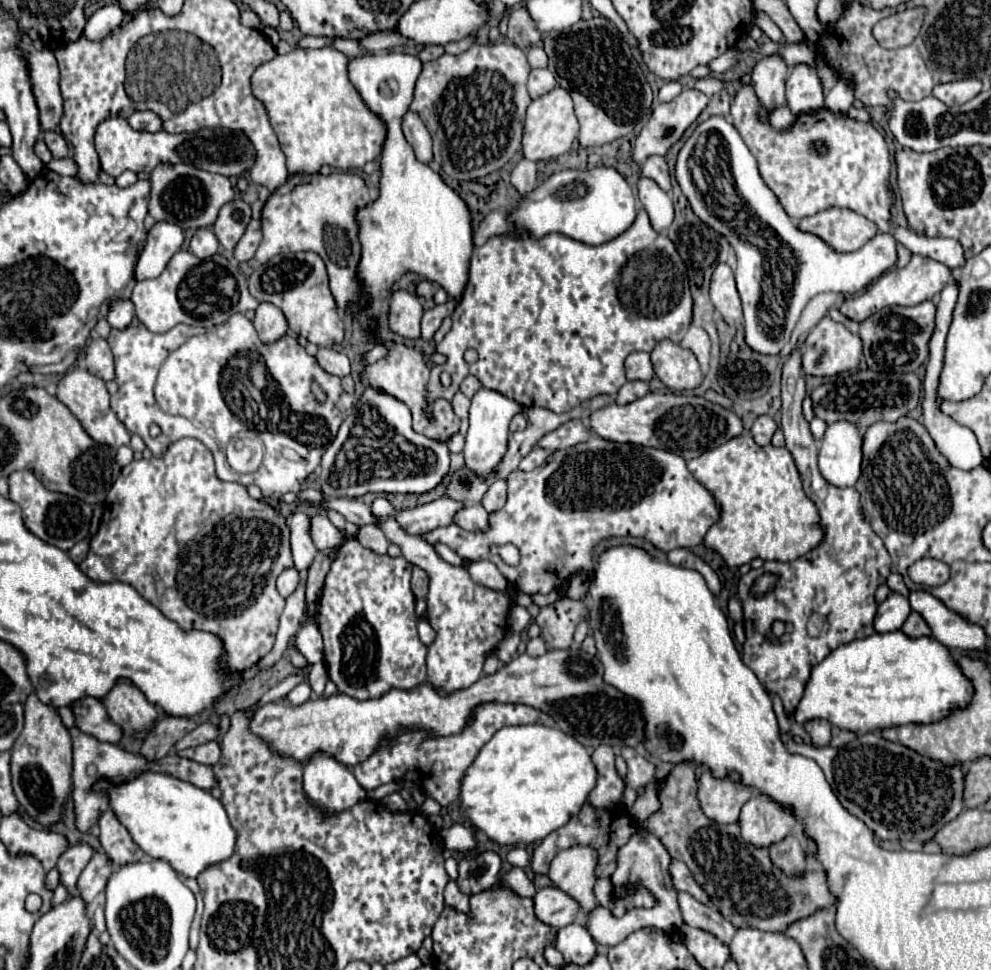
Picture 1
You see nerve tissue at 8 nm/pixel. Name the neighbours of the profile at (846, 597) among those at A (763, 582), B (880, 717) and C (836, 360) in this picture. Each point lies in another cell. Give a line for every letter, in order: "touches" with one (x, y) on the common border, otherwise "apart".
A: touches (769, 590)
B: touches (821, 661)
C: touches (801, 361)

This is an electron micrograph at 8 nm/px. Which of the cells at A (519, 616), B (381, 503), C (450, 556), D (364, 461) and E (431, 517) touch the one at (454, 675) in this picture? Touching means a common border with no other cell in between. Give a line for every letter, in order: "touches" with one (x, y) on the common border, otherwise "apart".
A: touches (508, 616)
B: touches (379, 516)
C: touches (444, 559)
D: touches (342, 497)
E: touches (405, 528)

